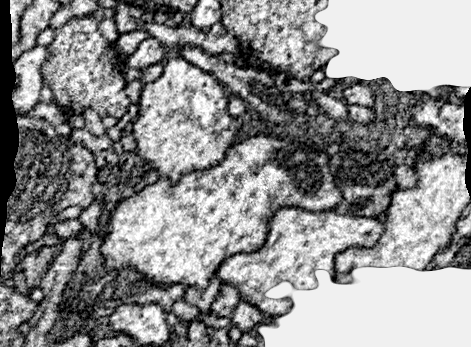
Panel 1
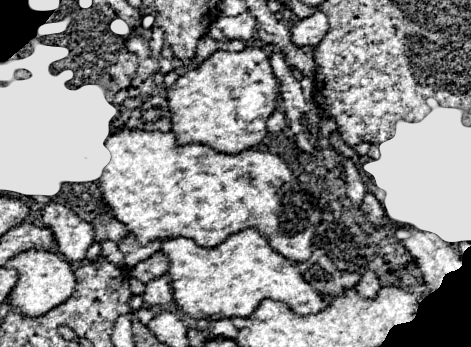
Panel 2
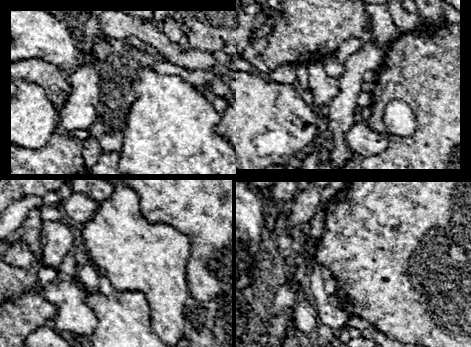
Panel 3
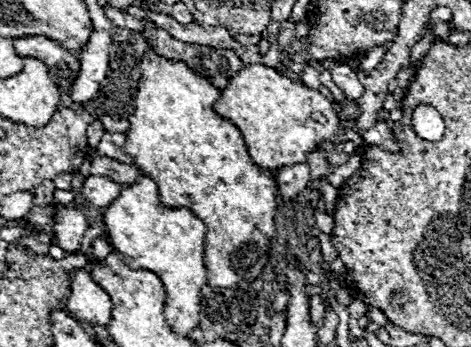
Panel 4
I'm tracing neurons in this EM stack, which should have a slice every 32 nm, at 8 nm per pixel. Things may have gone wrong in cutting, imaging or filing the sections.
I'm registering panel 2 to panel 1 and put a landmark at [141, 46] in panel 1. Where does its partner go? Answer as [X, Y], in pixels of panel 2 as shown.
[239, 15]

